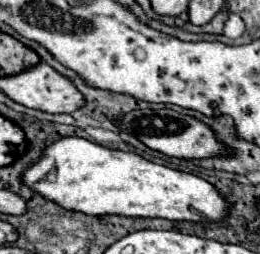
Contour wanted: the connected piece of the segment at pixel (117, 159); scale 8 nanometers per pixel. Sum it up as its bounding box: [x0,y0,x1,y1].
[21,137,229,221]

